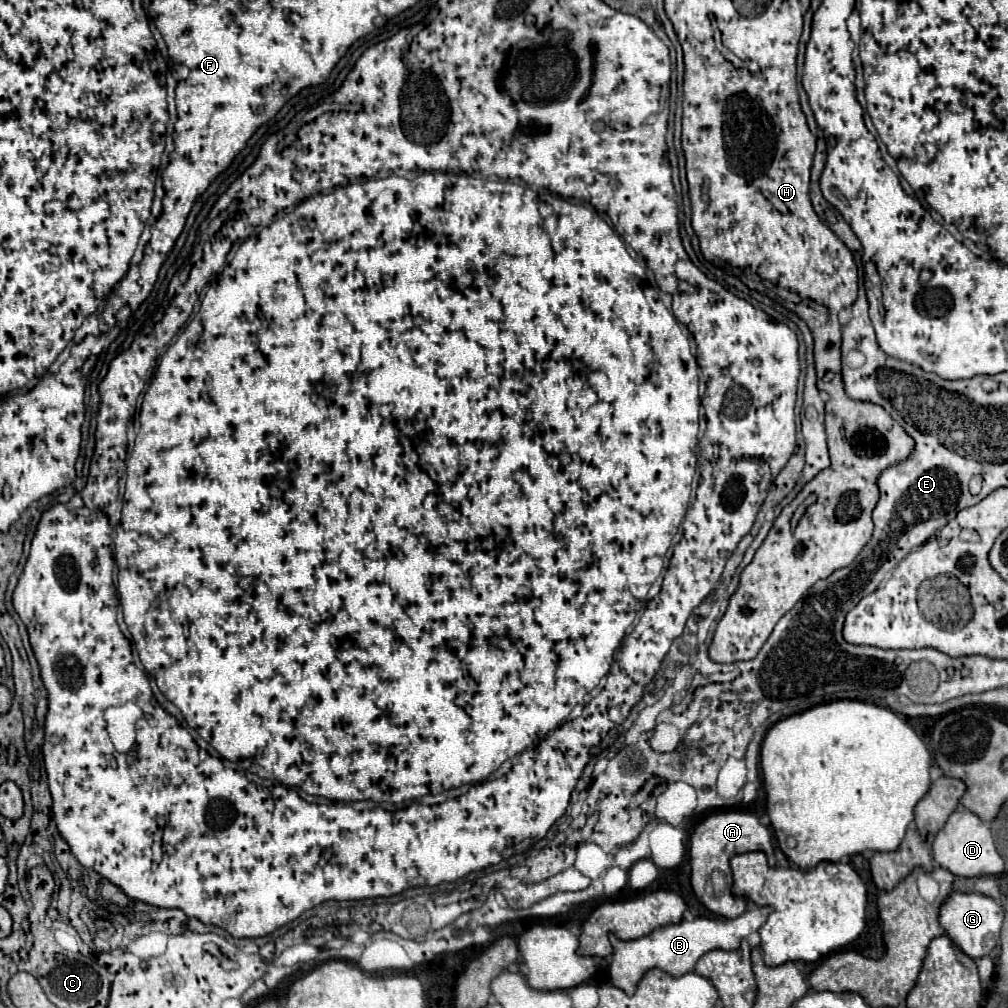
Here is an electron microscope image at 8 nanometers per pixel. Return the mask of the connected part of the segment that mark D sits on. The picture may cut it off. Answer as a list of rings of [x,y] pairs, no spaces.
[[[953,811],[943,829],[933,841],[933,859],[939,867],[951,871],[957,877],[979,877],[979,875],[999,875],[1003,873],[1003,859],[999,857],[991,829],[971,811]]]

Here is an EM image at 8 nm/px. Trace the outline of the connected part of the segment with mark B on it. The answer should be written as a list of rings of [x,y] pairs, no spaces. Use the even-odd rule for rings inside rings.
[[[751,907],[747,909],[743,915],[735,917],[735,919],[705,919],[705,917],[697,917],[695,921],[681,921],[677,925],[665,925],[655,929],[653,933],[639,937],[639,939],[629,939],[629,941],[621,941],[615,939],[614,934],[609,935],[611,945],[613,945],[613,963],[609,967],[609,975],[611,975],[611,983],[625,991],[627,995],[633,995],[637,989],[639,979],[643,977],[645,971],[649,969],[661,969],[667,971],[669,975],[685,975],[689,971],[693,971],[695,963],[699,961],[701,955],[705,955],[707,951],[713,949],[723,949],[723,951],[731,951],[731,949],[739,949],[741,941],[757,931],[769,917],[773,909],[771,907]]]

